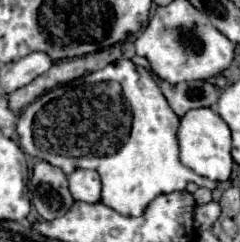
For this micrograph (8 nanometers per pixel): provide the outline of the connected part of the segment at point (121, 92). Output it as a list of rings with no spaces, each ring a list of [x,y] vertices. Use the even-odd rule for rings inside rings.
[[[120,60],[42,94],[22,110],[16,130],[20,148],[26,154],[58,166],[64,174],[70,174],[78,168],[96,170],[102,178],[102,202],[124,216],[140,216],[156,196],[184,190],[188,182],[196,182],[208,190],[216,188],[214,180],[194,174],[194,170],[180,162],[176,138],[178,124],[180,118],[174,114],[174,110],[170,110],[170,104],[160,92],[160,86],[152,80],[150,72],[142,66],[136,66],[132,60]]]

